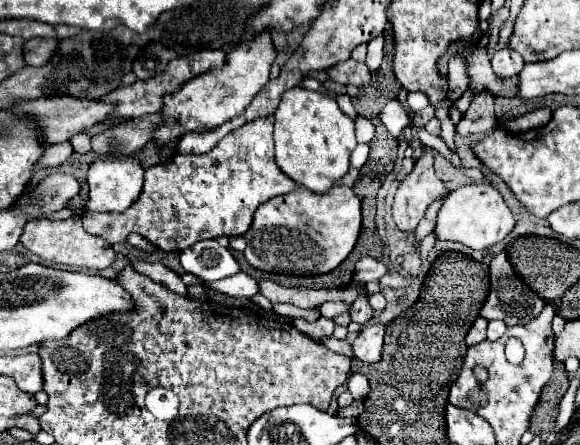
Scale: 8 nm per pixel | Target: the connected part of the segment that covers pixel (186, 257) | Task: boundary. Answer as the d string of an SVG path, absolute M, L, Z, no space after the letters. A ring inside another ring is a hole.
M215 239L197 241L181 253L181 265L187 273L201 281L217 281L239 273L239 263L227 247L221 247Z

